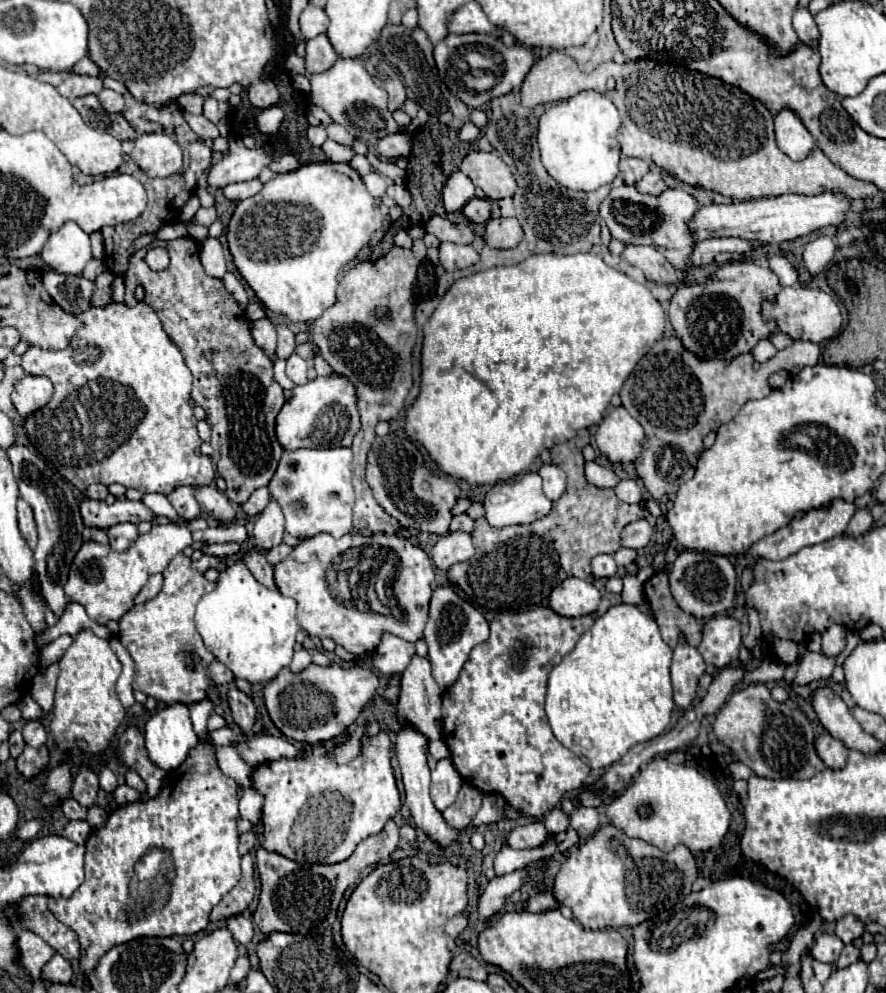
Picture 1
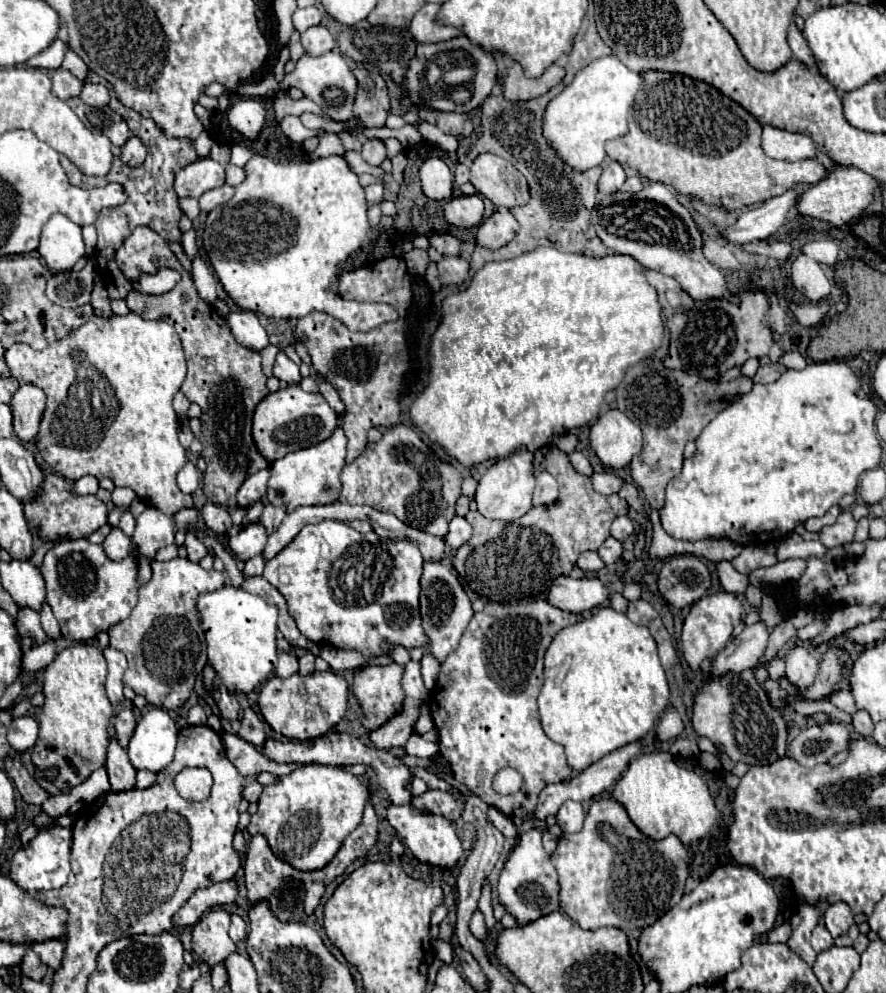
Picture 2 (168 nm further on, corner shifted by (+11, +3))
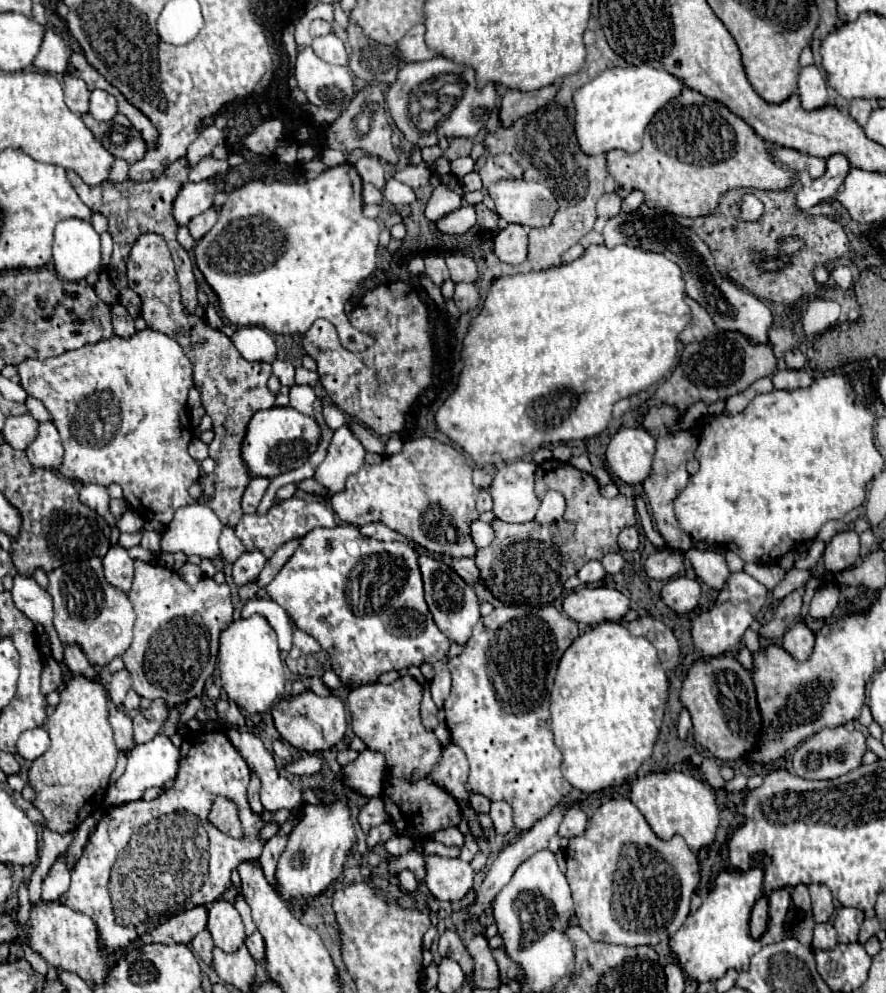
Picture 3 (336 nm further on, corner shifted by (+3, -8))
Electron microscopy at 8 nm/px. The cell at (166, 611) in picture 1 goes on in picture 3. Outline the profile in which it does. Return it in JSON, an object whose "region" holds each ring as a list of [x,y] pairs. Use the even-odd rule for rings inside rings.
{"region":[[[135,559],[135,579],[129,591],[129,601],[135,609],[137,619],[133,627],[135,637],[131,647],[123,653],[123,661],[125,661],[125,669],[133,677],[133,691],[147,699],[163,697],[171,707],[179,707],[187,703],[191,697],[201,695],[205,681],[215,671],[219,635],[233,621],[229,585],[227,583],[219,585],[209,577],[203,577],[197,585],[189,585],[175,571],[159,563],[145,563]]]}

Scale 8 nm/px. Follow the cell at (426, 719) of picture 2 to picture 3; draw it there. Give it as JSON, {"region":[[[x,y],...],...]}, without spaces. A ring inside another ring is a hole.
{"region":[[[337,525],[333,529],[319,527],[301,539],[291,559],[281,567],[265,591],[279,607],[289,613],[297,629],[319,641],[319,645],[331,657],[331,669],[339,675],[347,689],[377,683],[383,673],[393,669],[399,671],[403,667],[419,667],[429,663],[435,671],[430,683],[432,699],[437,707],[444,705],[451,687],[451,673],[447,669],[447,651],[451,641],[437,629],[433,615],[427,609],[417,565],[417,551],[411,547],[411,543],[407,545],[393,541],[393,555],[389,555],[383,541],[363,537],[355,525]]]}

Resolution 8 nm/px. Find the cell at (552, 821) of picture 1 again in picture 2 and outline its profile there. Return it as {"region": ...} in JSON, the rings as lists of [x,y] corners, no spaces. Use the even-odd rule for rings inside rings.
{"region":[[[527,830],[519,836],[519,844],[507,858],[505,868],[499,876],[497,890],[501,904],[507,908],[507,912],[515,916],[517,924],[527,924],[559,908],[557,872],[549,860],[549,854],[541,846],[541,830]]]}

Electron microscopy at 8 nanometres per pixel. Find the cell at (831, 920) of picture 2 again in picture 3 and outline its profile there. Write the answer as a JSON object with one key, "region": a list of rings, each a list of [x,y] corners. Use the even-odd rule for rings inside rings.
{"region":[[[841,907],[833,923],[839,935],[839,943],[855,943],[861,923],[863,923],[863,911],[853,909],[853,907]]]}

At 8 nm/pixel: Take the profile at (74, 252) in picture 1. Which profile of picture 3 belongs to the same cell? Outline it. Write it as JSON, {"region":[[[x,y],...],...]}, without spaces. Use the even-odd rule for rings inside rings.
{"region":[[[63,219],[55,227],[55,241],[53,241],[53,261],[55,271],[67,281],[81,281],[91,271],[101,269],[101,237],[93,229],[89,221],[83,219]]]}

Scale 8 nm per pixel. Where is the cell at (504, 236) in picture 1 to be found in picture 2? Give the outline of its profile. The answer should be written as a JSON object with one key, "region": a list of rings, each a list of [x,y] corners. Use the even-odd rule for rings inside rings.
{"region":[[[509,210],[495,212],[489,220],[485,220],[477,230],[477,244],[483,248],[501,248],[515,238],[519,230],[517,220]]]}

